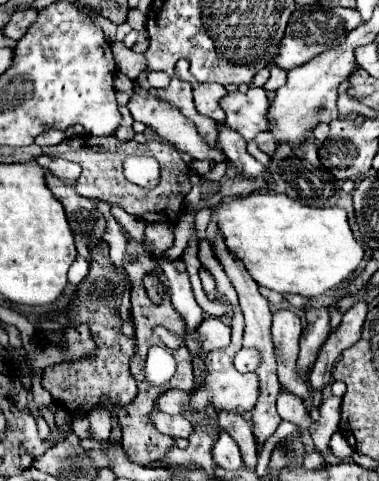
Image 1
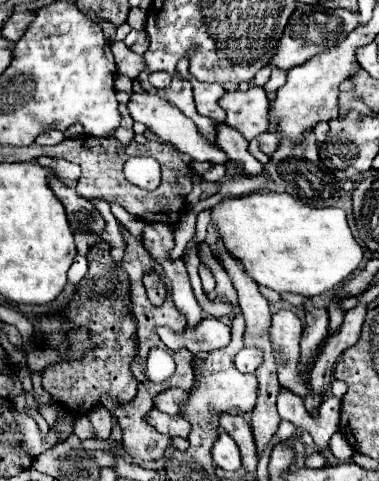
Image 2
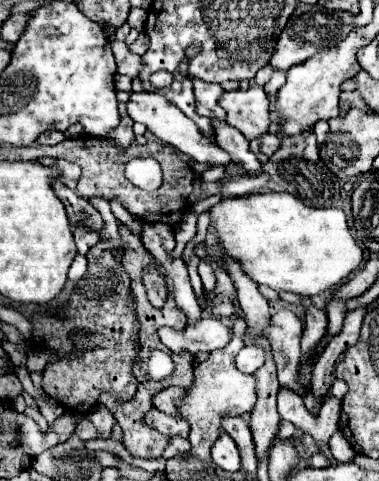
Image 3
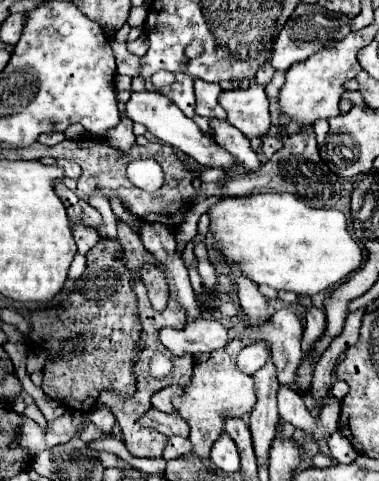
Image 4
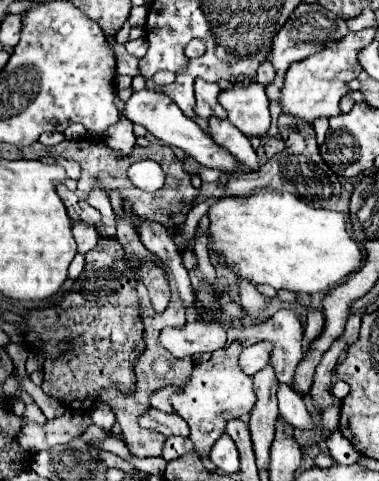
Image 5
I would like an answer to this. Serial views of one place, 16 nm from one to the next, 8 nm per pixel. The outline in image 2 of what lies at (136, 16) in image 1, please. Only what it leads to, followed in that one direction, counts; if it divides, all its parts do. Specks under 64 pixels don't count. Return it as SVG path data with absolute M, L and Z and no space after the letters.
M138 7L131 8L128 14L127 23L132 29L137 31L144 30L147 20L147 13L141 11Z

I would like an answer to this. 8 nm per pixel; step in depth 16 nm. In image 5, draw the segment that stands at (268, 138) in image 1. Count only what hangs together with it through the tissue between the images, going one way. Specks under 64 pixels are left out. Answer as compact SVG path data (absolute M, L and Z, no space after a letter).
M271 137L265 142L263 148L267 157L271 158L275 154L281 152L285 148L285 144L282 139Z

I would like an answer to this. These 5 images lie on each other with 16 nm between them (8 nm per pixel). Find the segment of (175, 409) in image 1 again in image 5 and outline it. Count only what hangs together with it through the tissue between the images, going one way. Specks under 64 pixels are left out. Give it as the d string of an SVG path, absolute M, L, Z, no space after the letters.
M164 386L160 390L156 390L152 396L150 396L150 406L156 408L156 410L162 410L162 412L172 412L172 406L168 402L170 394L174 392L174 386Z

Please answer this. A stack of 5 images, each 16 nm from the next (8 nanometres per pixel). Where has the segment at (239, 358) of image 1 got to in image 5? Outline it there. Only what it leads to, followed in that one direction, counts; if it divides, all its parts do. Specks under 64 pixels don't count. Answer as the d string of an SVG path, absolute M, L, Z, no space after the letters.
M258 342L254 346L244 348L240 354L240 368L248 376L254 376L258 370L262 370L270 362L270 352L272 352L272 344L268 342Z

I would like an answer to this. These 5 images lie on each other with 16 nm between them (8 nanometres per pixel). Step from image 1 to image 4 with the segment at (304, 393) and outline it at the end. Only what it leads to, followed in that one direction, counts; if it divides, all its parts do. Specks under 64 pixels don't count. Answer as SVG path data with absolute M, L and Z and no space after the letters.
M278 310L268 326L261 329L256 338L272 344L272 362L276 366L276 376L280 384L294 388L294 376L300 360L304 358L300 350L302 322L290 310Z

